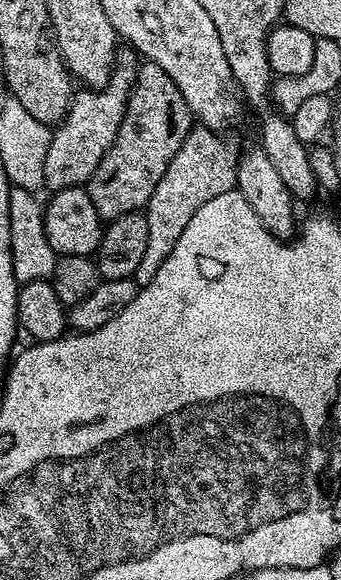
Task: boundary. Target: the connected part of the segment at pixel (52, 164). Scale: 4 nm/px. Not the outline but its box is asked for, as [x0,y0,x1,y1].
[44,63,135,193]

